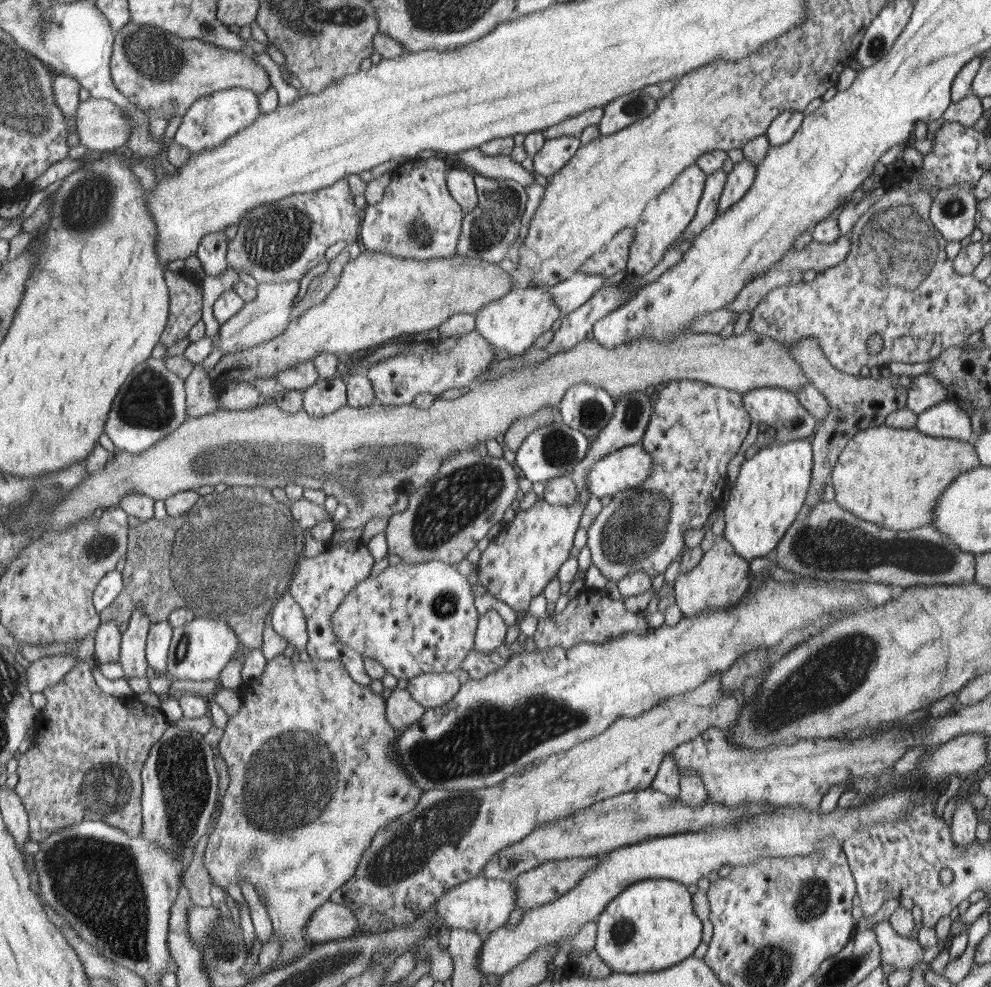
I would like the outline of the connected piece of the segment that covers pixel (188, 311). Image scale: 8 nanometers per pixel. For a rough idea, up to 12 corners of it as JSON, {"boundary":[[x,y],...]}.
{"boundary":[[169,270],[170,316],[162,343],[170,348],[204,322],[204,278]]}

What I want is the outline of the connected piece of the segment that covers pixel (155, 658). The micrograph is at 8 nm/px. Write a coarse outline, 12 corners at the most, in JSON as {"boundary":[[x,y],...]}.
{"boundary":[[153,622],[147,637],[148,666],[165,674],[173,628]]}

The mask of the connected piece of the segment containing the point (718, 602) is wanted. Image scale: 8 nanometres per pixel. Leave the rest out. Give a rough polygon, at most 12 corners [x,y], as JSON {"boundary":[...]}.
{"boundary":[[724,536],[675,578],[685,616],[748,591],[748,560]]}

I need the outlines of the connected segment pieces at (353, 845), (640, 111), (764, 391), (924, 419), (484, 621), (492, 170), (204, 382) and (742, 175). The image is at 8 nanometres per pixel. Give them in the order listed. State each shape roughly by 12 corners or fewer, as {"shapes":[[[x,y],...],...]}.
{"shapes":[[[284,652],[240,689],[203,858],[280,968],[424,791],[384,698]],[[642,88],[604,107],[600,134],[618,133],[655,112]],[[760,387],[744,393],[752,420],[776,430],[770,444],[809,438],[818,420],[795,392]],[[953,398],[920,413],[915,428],[936,438],[974,440]],[[494,608],[480,618],[476,650],[494,652],[504,643],[504,618]],[[479,147],[456,158],[488,178],[524,187],[534,175],[510,155],[484,156]],[[198,364],[185,382],[186,412],[221,409],[209,370]],[[744,159],[733,166],[720,197],[719,214],[748,192],[757,167]]]}

